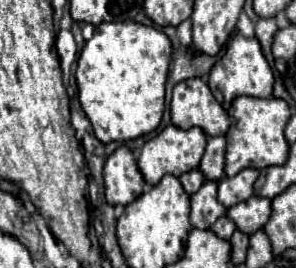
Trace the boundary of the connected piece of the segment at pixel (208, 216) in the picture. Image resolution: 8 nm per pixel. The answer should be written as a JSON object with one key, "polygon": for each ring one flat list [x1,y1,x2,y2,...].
{"polygon":[[210,180,204,182,198,192,192,194,190,220,194,228,208,230,222,214,226,214,226,208,216,198,216,188,218,188,218,180]]}

